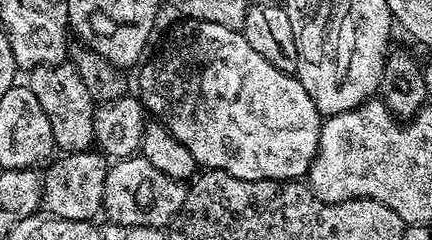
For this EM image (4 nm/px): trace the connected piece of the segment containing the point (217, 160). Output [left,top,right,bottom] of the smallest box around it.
[137,20,323,180]

